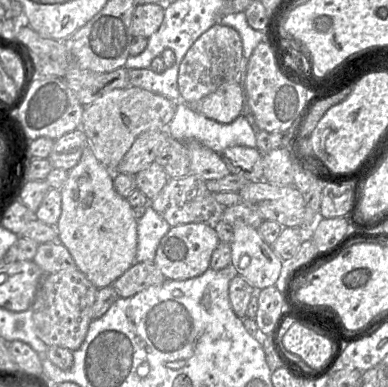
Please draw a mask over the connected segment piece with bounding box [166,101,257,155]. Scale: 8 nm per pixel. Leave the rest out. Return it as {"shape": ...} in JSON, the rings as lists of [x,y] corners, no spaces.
{"shape":[[[183,101],[177,102],[174,117],[166,131],[178,141],[195,140],[220,155],[232,146],[256,148],[257,142],[256,133],[244,115],[223,124],[197,112]]]}

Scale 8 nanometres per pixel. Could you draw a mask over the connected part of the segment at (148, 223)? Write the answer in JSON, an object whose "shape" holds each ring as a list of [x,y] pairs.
{"shape":[[[147,206],[145,214],[137,221],[137,252],[135,262],[153,262],[161,239],[171,226]]]}

